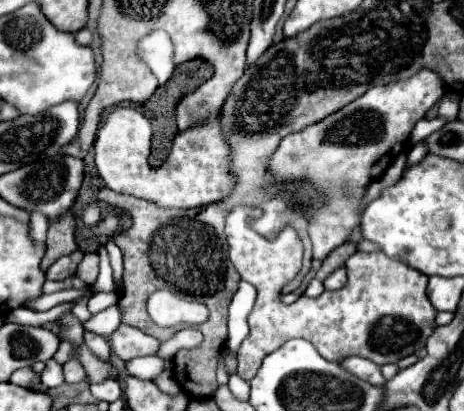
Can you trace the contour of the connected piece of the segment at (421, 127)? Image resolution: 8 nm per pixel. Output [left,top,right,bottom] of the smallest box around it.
[410,117,446,145]

